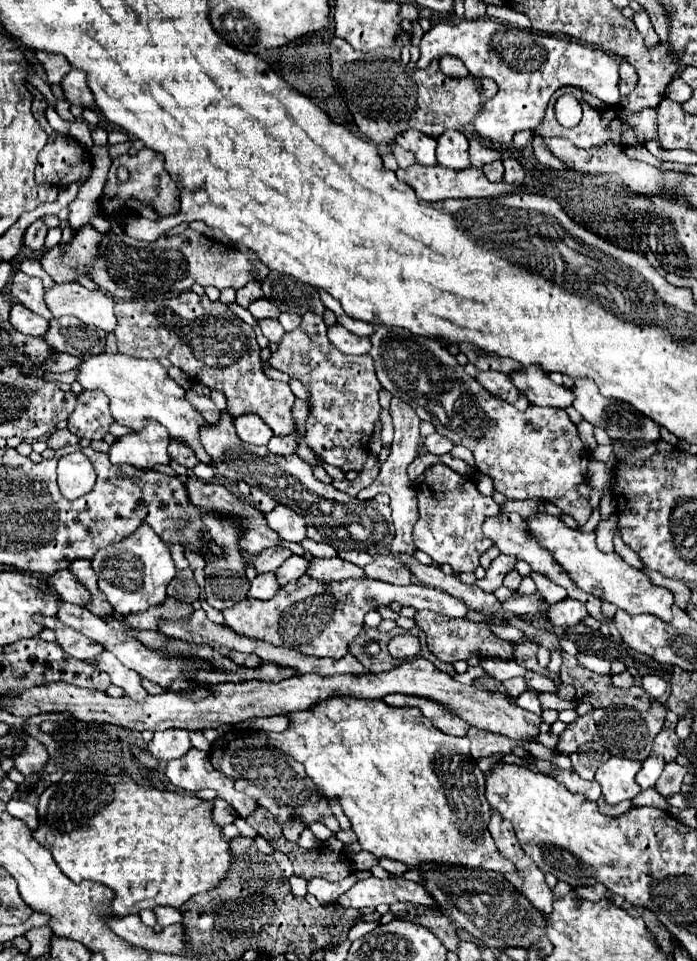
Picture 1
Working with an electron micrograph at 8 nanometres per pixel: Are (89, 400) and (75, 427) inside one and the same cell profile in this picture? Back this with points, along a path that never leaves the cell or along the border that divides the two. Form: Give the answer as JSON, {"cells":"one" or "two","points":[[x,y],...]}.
{"cells":"one","points":[[85,415]]}

